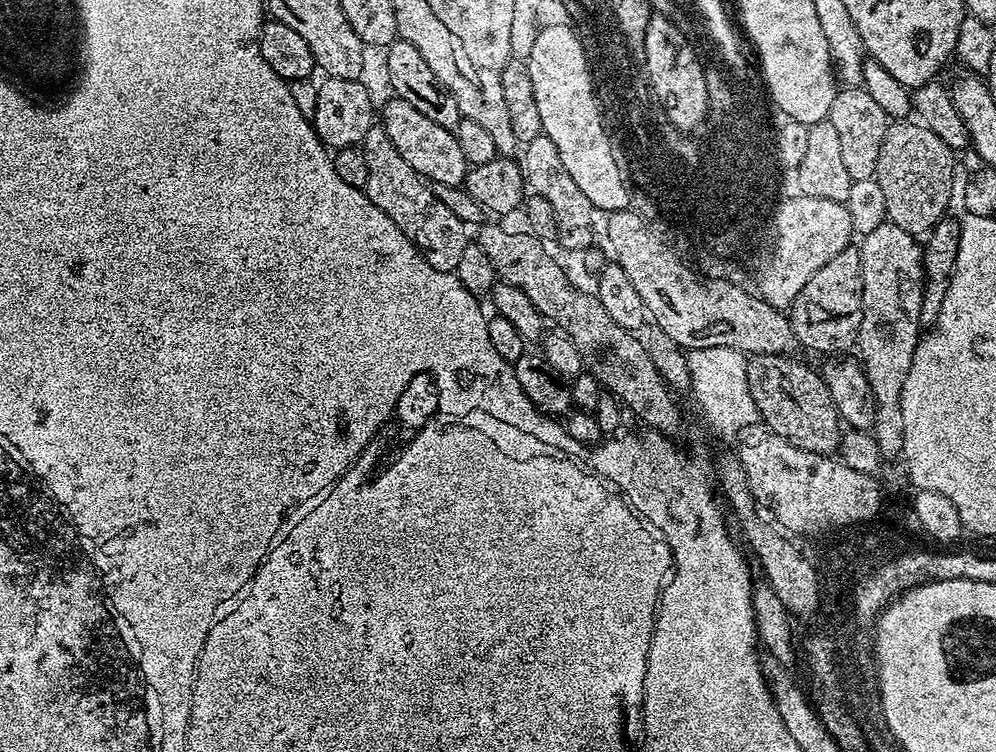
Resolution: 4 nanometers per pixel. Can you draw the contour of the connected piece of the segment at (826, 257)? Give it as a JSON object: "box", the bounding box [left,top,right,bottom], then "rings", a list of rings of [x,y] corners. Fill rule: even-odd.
{"box":[758,194,852,310],"rings":[[[803,194],[781,199],[776,211],[776,288],[763,288],[758,293],[760,299],[781,310],[791,309],[798,290],[810,282],[810,274],[826,266],[834,254],[842,254],[852,239],[850,214],[844,204]]]}

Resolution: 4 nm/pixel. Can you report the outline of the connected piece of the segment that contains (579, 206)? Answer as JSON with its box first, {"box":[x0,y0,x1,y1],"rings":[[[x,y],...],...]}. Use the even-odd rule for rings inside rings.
{"box":[518,134,594,252],"rings":[[[542,134],[529,144],[523,145],[518,163],[524,174],[525,185],[535,195],[546,198],[546,202],[550,202],[550,206],[556,212],[555,239],[560,240],[561,246],[569,248],[572,252],[578,251],[579,248],[590,247],[594,209],[590,198],[586,198],[586,194],[582,194],[582,189],[575,184],[574,178],[570,178],[566,166],[562,166],[562,157],[558,154],[558,146],[554,146],[554,142],[550,142],[550,138]]]}

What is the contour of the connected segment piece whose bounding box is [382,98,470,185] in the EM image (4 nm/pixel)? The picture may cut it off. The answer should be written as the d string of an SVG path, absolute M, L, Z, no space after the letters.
M392 98L392 101L384 108L384 120L382 126L398 149L398 154L414 166L418 175L433 185L437 184L459 184L463 185L465 176L468 175L469 164L466 162L466 154L462 154L462 146L458 146L458 138L455 131L446 126L438 126L431 118L426 118L410 102L399 98Z

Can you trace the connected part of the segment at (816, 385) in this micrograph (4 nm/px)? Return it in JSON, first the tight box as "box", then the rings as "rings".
{"box":[747,354,842,455],"rings":[[[785,354],[753,355],[747,361],[747,385],[757,415],[765,427],[800,449],[822,455],[835,453],[839,449],[842,421],[829,390],[815,369],[794,358]]]}

